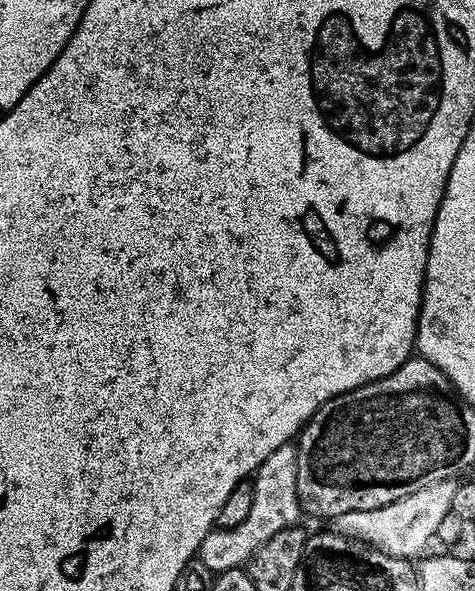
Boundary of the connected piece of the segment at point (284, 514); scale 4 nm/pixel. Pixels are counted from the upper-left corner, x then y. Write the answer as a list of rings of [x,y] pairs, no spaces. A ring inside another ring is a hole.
[[[293,442],[285,443],[280,449],[268,457],[254,472],[252,482],[254,492],[252,493],[252,510],[248,512],[248,518],[240,521],[240,525],[235,527],[224,527],[211,531],[208,537],[200,545],[196,558],[204,561],[208,569],[215,573],[245,568],[250,558],[264,545],[264,541],[269,541],[271,537],[276,537],[284,529],[295,526],[299,522],[298,518],[303,518],[302,506],[298,503],[296,493],[296,461],[298,460],[298,448]]]

